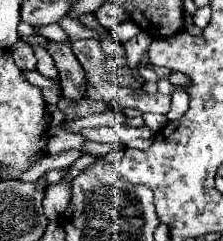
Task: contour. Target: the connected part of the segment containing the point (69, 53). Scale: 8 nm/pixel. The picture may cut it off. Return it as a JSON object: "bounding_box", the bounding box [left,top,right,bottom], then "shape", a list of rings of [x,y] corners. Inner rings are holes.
{"bounding_box":[47,42,85,100],"shape":[[[57,42],[47,44],[49,54],[55,60],[55,66],[59,70],[59,82],[61,82],[61,94],[67,100],[79,100],[85,96],[85,72],[81,64],[77,62],[73,50],[69,46],[61,46]]]}

